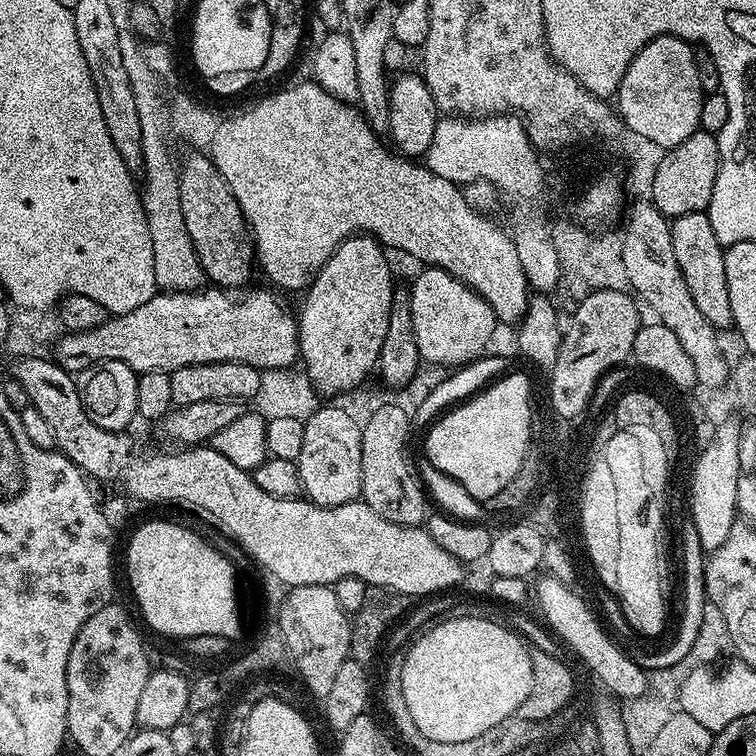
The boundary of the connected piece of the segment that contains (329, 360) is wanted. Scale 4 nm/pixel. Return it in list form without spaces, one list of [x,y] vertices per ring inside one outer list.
[[[371,234],[349,236],[336,247],[334,254],[322,266],[316,279],[308,285],[302,299],[306,303],[298,311],[300,334],[299,359],[304,360],[303,371],[321,397],[336,396],[356,388],[380,363],[382,341],[386,339],[386,325],[390,322],[392,305],[392,268],[384,257],[385,249]]]

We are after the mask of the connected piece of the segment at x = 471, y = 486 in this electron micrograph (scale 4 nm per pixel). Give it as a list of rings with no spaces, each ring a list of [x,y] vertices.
[[[509,371],[471,399],[445,411],[427,429],[423,455],[442,474],[460,482],[478,501],[494,498],[524,464],[532,433],[532,388],[520,372]]]

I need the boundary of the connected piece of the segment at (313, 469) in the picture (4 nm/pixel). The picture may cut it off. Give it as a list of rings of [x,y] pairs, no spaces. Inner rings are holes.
[[[320,406],[304,421],[302,454],[296,459],[303,495],[313,504],[333,508],[348,504],[360,496],[362,486],[361,421],[355,420],[344,408]]]

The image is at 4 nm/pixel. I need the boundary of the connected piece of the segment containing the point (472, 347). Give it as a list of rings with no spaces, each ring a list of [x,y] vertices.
[[[431,266],[410,284],[412,296],[410,310],[414,318],[414,338],[418,342],[421,361],[428,364],[461,366],[485,355],[488,343],[498,329],[494,310],[472,288],[458,278]]]

